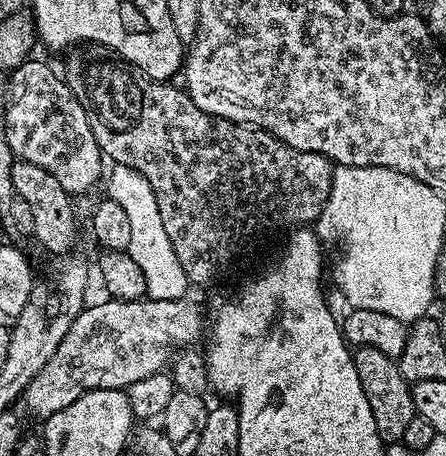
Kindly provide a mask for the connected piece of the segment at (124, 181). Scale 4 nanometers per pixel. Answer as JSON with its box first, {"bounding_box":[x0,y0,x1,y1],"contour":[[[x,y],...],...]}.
{"bounding_box":[107,165,191,301],"contour":[[[114,165],[108,171],[109,191],[107,197],[115,200],[127,212],[128,222],[131,227],[131,244],[127,253],[147,280],[146,295],[155,301],[179,301],[189,294],[191,289],[189,277],[183,272],[183,264],[179,264],[179,256],[175,256],[175,248],[171,248],[171,240],[167,231],[163,229],[163,216],[159,216],[159,204],[155,200],[155,192],[151,192],[151,184],[126,166]]]}

